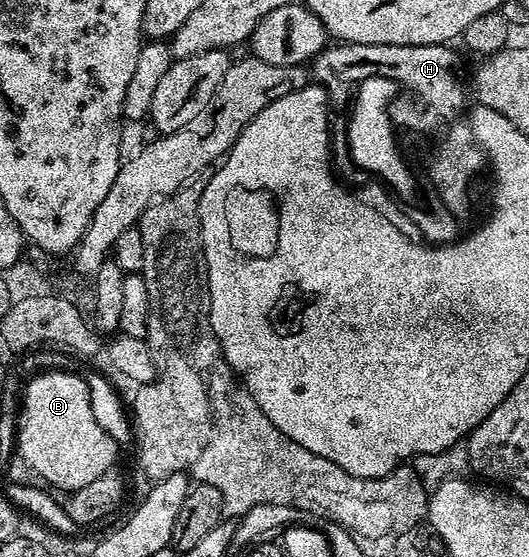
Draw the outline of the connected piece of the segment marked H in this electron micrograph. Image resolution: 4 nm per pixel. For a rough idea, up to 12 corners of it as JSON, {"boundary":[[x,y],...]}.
{"boundary":[[326,45],[311,75],[337,97],[373,77],[464,112],[452,46]]}

